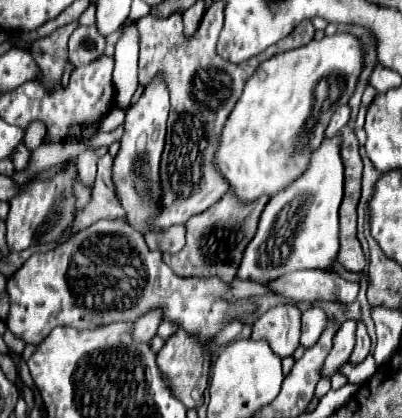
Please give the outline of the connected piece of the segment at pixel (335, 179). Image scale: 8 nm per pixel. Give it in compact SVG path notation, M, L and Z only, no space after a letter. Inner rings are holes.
M341 133L323 139L321 147L311 153L309 167L279 195L275 195L259 221L255 239L249 243L239 265L239 279L269 283L283 273L301 269L333 271L339 253L339 205L343 199L343 161ZM281 223L281 227L277 227Z

